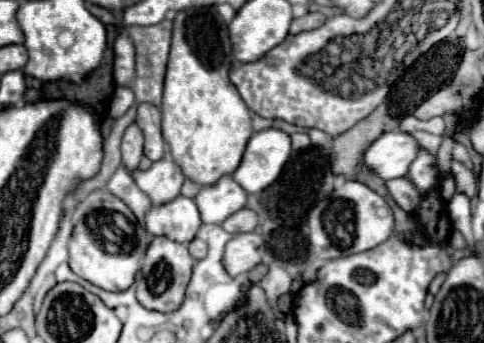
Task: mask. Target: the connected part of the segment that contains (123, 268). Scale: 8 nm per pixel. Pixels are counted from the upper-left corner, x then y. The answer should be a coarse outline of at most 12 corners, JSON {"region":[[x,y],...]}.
{"region":[[75,220],[69,266],[103,290],[127,290],[141,248],[109,254]]}

